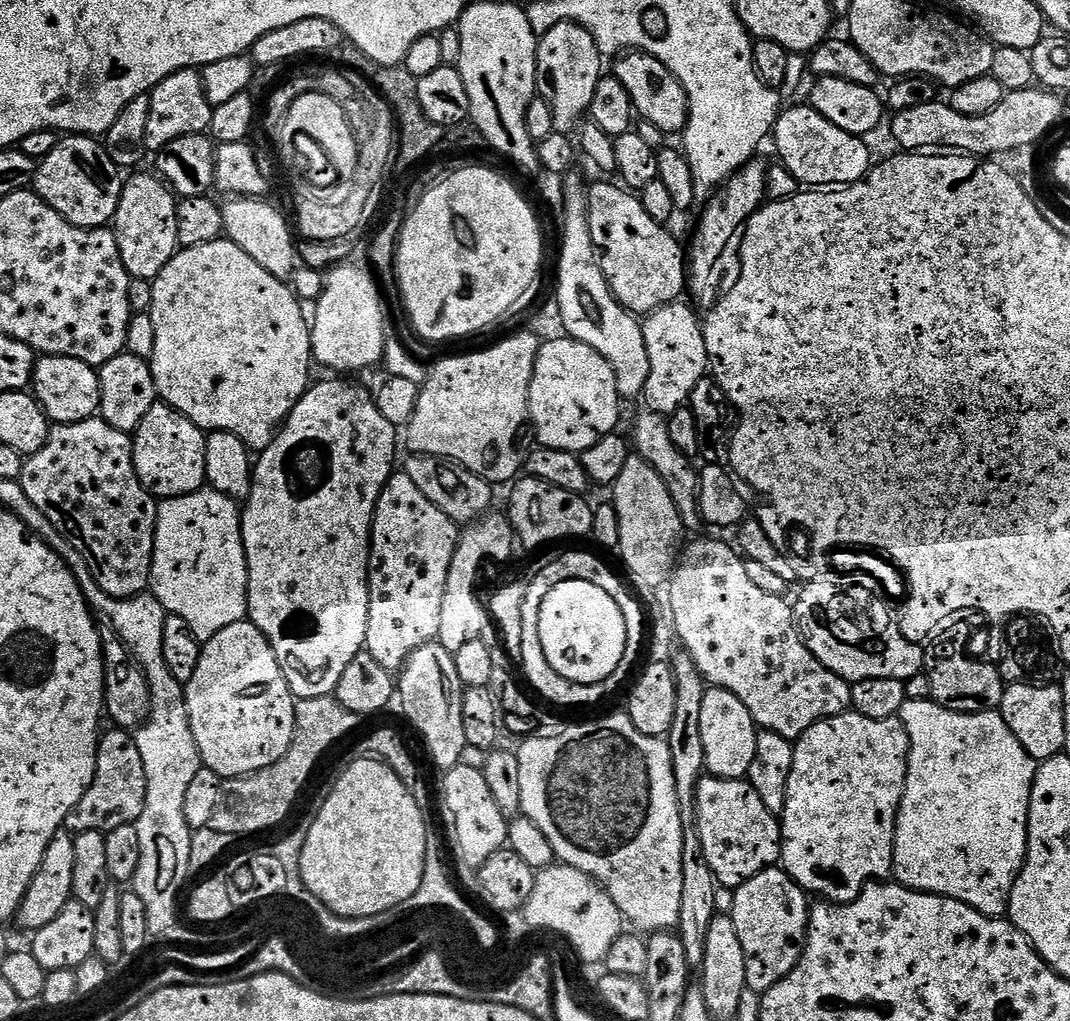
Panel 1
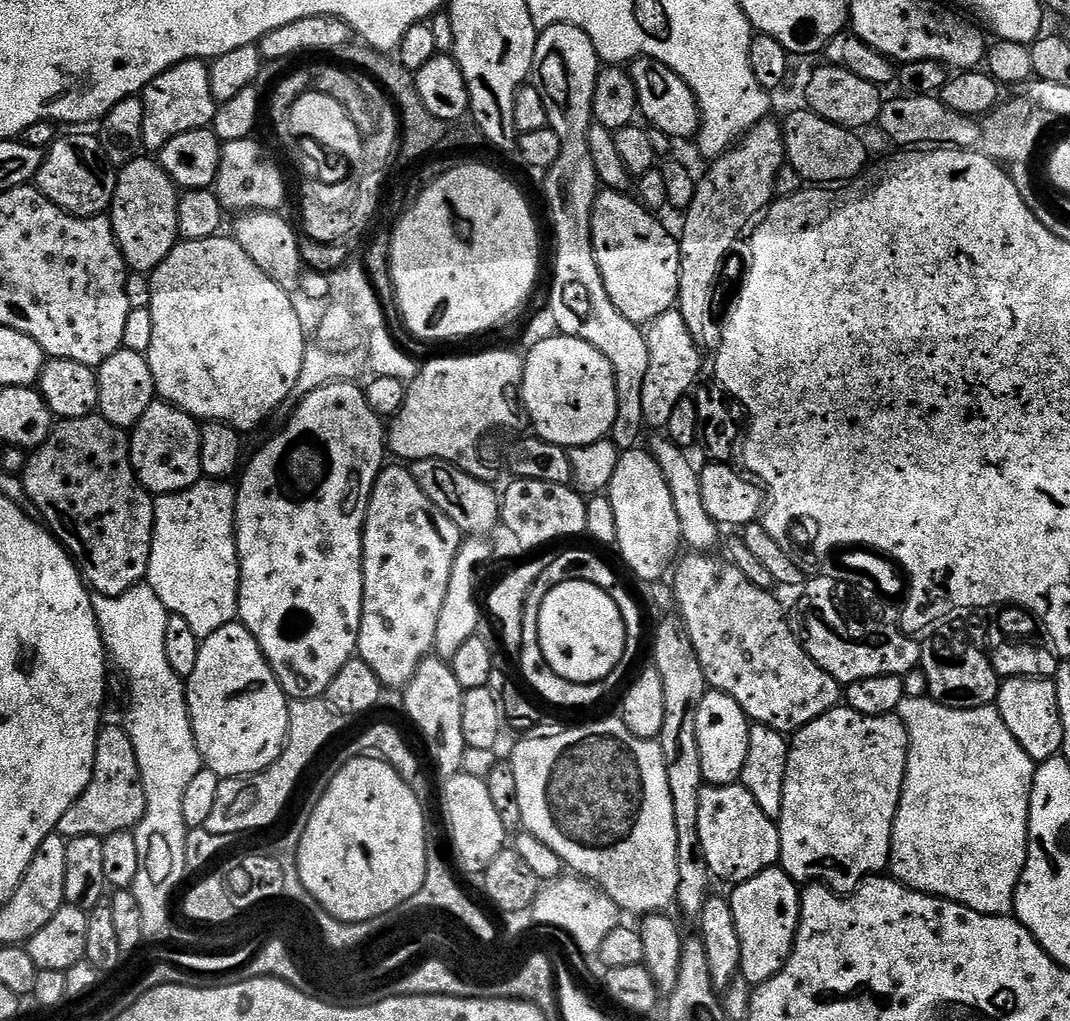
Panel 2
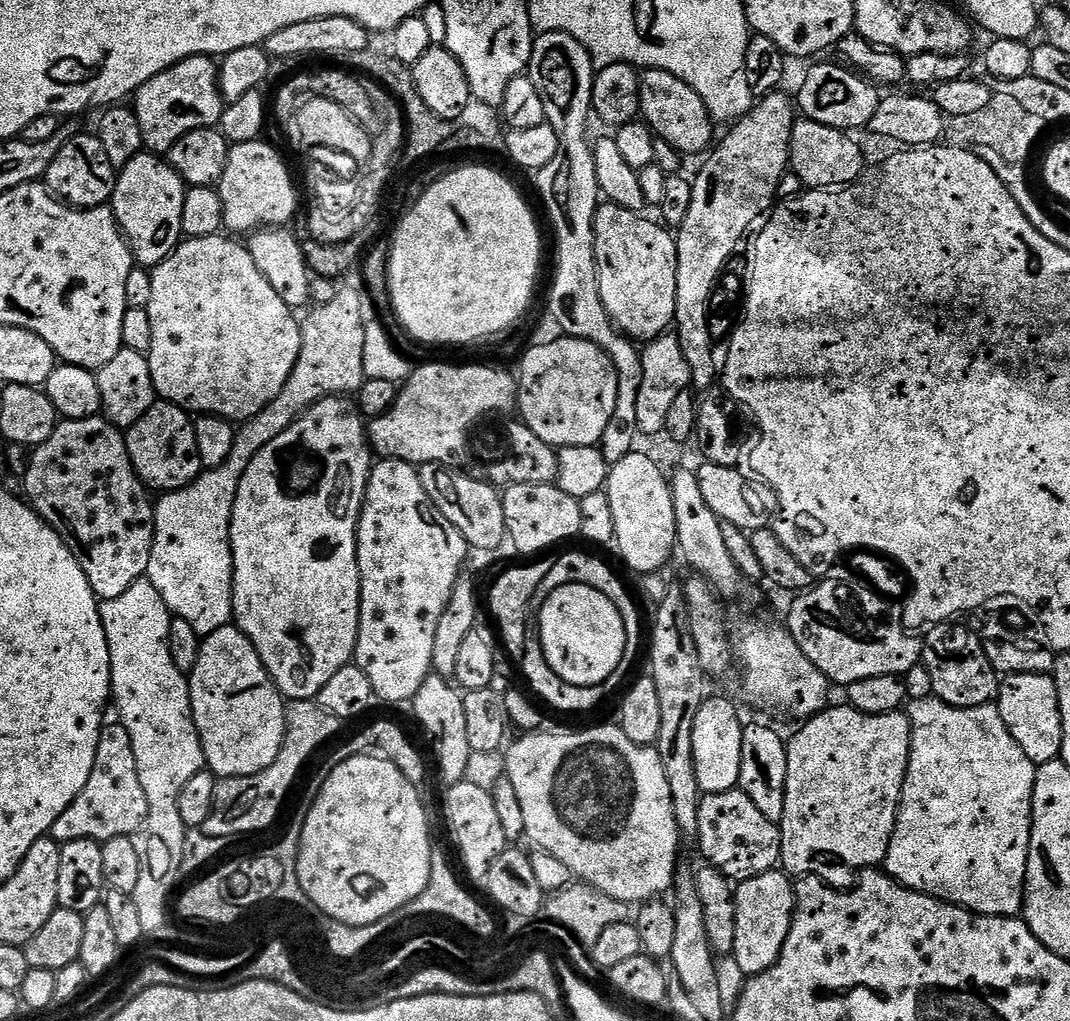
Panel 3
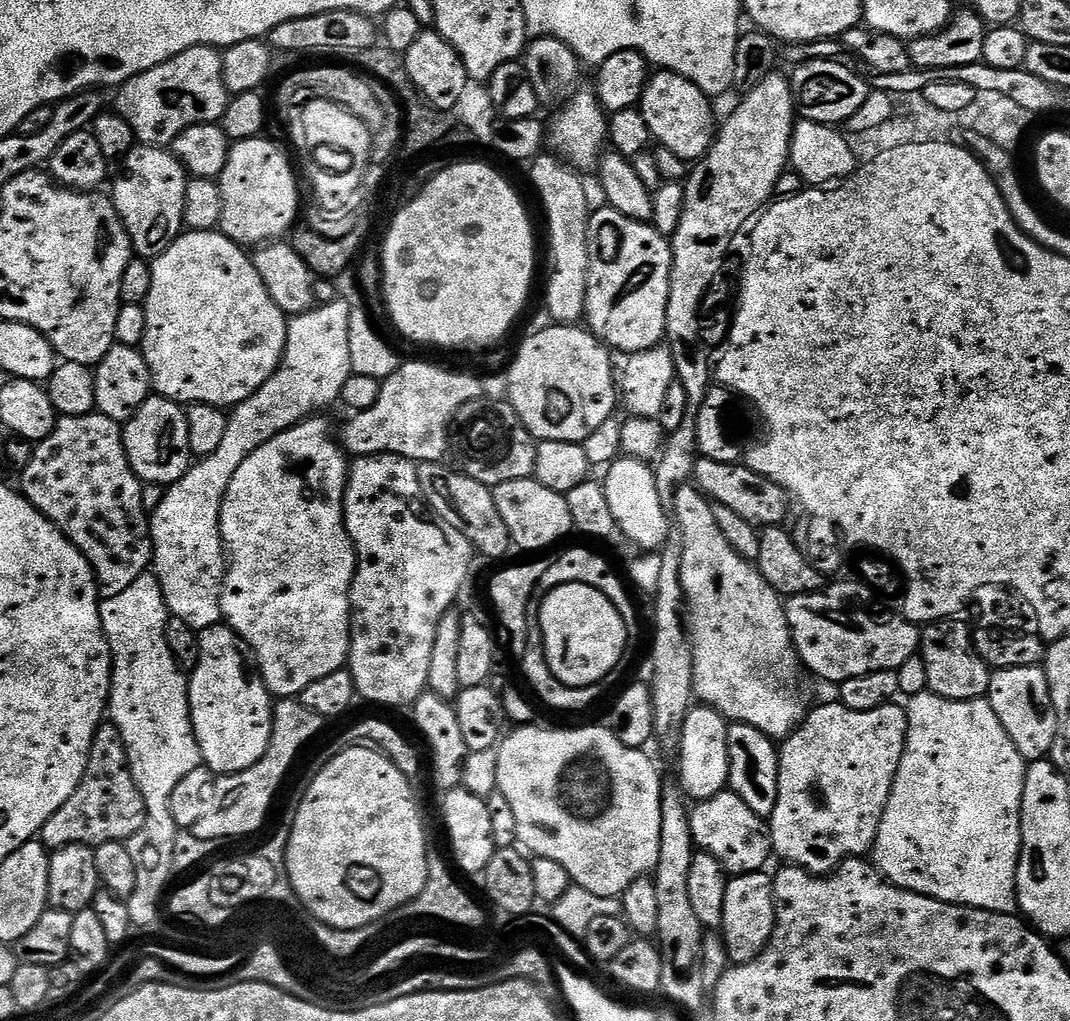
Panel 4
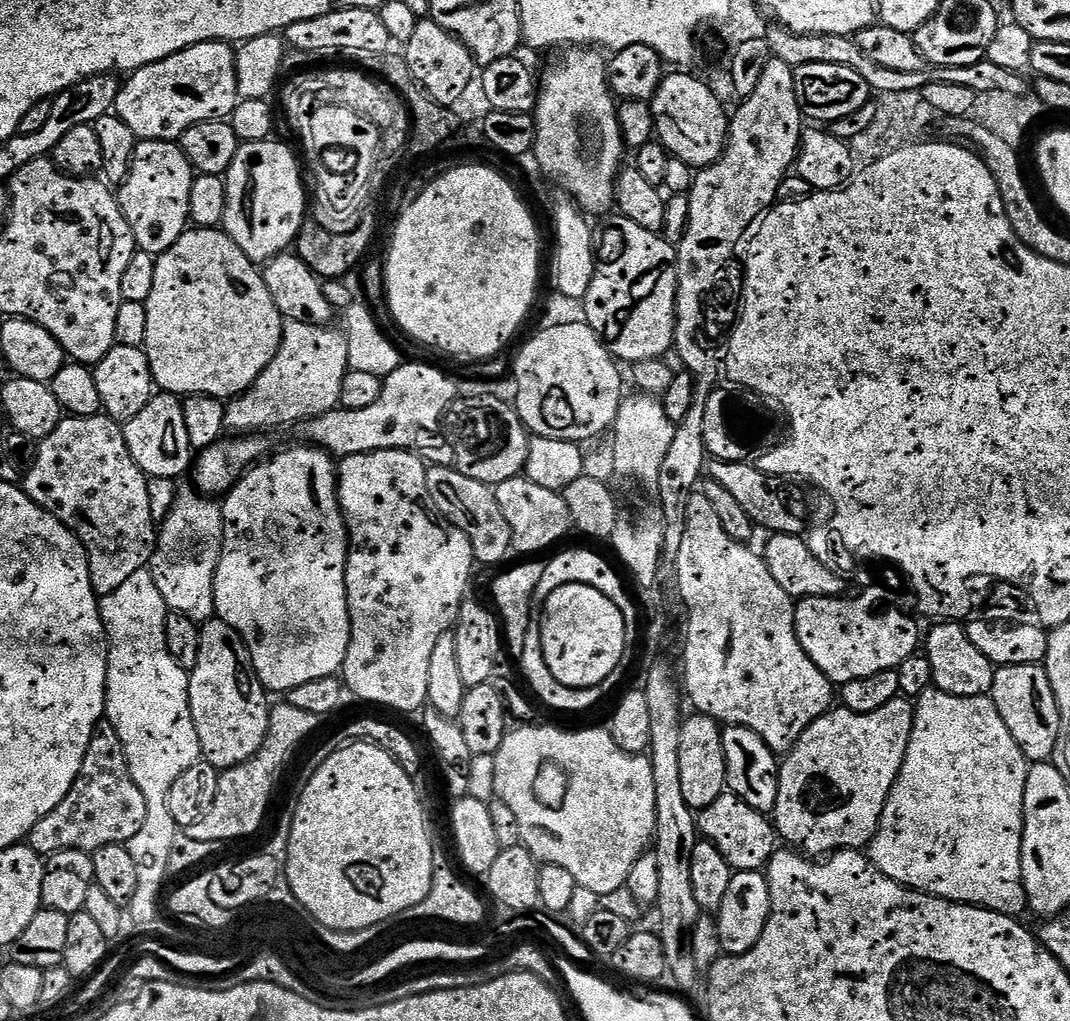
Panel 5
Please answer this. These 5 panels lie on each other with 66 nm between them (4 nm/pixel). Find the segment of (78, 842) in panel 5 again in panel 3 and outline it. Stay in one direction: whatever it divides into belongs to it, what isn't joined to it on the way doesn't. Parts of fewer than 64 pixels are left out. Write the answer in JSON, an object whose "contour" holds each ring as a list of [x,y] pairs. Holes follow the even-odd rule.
{"contour":[[[105,723],[98,734],[98,750],[94,754],[94,770],[90,770],[90,778],[86,782],[82,794],[78,794],[78,798],[74,798],[74,802],[70,802],[67,810],[60,815],[58,822],[54,822],[50,835],[59,845],[66,842],[78,842],[78,838],[103,842],[110,838],[135,837],[143,829],[144,821],[147,818],[146,793],[142,791],[142,781],[138,778],[138,762],[134,762],[134,746],[130,742],[130,734],[126,734],[124,724]]]}

